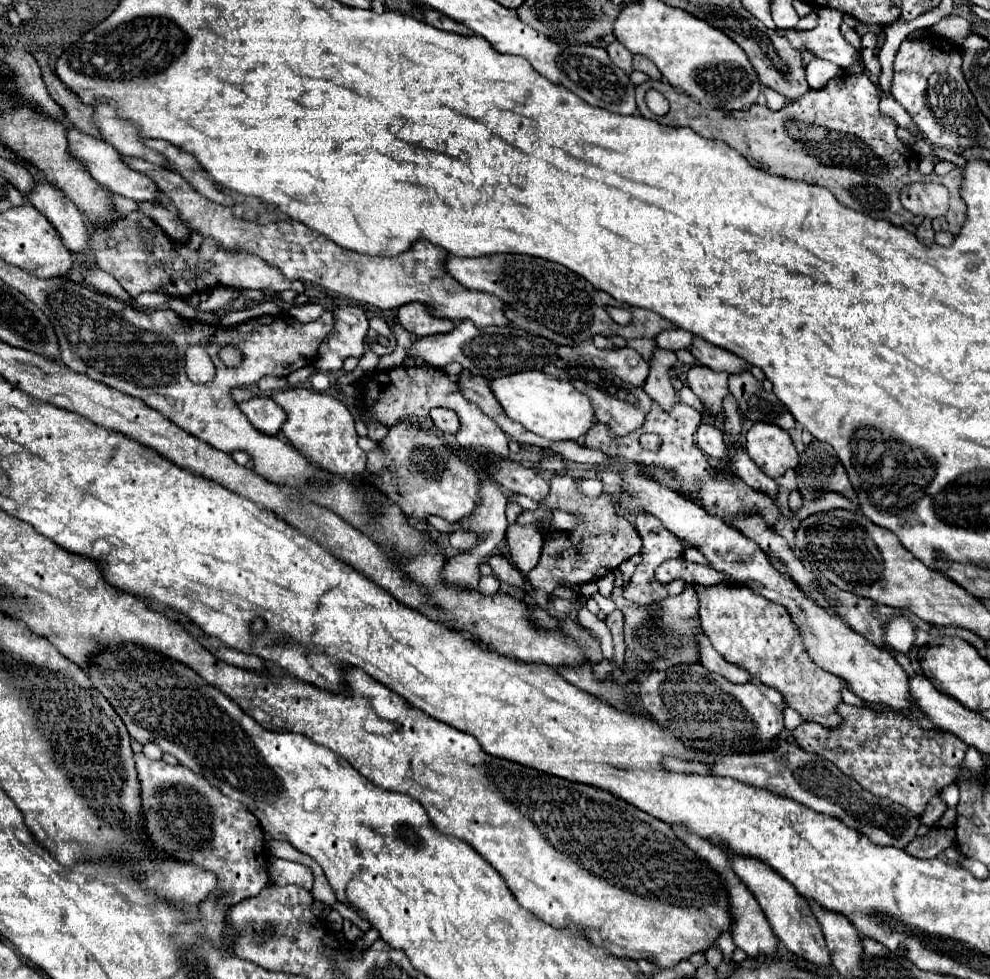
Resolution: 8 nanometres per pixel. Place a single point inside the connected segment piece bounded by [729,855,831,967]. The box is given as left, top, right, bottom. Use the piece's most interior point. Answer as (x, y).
(789, 915)

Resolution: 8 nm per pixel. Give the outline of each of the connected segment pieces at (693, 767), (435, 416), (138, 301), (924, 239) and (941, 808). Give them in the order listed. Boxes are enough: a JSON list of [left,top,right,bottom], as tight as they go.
[[663,757,707,773],[429,411,459,435],[132,292,170,309],[917,219,933,245],[921,795,947,825]]

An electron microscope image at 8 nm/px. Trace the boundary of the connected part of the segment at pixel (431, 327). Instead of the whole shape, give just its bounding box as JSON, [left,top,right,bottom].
[397,303,455,337]

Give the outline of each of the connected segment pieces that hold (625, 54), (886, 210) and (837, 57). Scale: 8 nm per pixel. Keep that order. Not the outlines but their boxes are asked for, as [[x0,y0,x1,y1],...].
[[607,41,633,73],[637,75,967,235],[781,7,859,69]]

